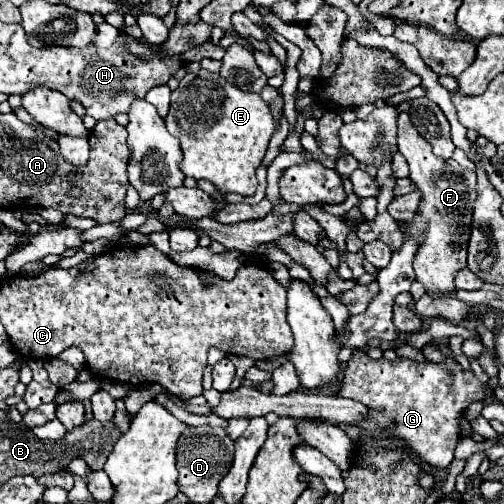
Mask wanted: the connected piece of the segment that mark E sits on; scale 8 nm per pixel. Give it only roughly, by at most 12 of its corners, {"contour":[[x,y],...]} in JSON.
{"contour":[[203,68],[165,124],[185,176],[255,194],[275,132],[259,94]]}

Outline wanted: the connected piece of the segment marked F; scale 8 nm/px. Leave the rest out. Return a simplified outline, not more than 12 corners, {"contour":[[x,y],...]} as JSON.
{"contour":[[405,112],[397,148],[421,192],[407,224],[431,296],[467,266],[475,170],[437,158]]}

